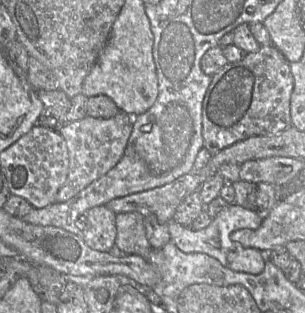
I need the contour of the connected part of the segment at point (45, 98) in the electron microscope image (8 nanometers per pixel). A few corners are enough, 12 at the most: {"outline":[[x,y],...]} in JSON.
{"outline":[[60,89],[37,90],[37,124],[60,132],[71,99]]}

